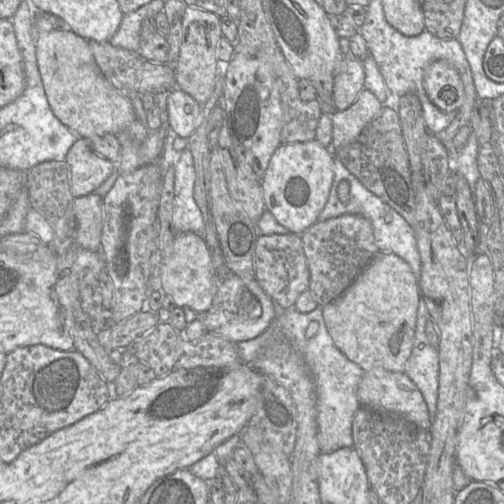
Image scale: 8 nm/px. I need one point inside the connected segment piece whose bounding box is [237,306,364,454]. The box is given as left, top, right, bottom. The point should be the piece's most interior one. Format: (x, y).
(336, 378)

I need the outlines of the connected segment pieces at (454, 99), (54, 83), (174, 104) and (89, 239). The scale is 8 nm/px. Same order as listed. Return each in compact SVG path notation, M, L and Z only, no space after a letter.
M433 60L425 66L423 87L429 100L445 113L459 110L464 102L461 77L446 60Z
M54 29L37 32L35 47L37 65L49 106L56 118L77 136L88 140L93 136L116 134L137 119L130 99L117 91L101 72L87 39L75 34L71 29Z
M180 89L169 91L166 103L170 129L179 137L189 138L198 125L202 105Z
M95 193L75 197L73 212L76 221L77 246L101 252L103 197Z

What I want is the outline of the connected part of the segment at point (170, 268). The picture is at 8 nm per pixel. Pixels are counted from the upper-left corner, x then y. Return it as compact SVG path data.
M191 231L177 233L169 256L158 260L157 273L164 293L172 298L176 307L188 306L198 313L211 307L219 280L214 273L210 250L202 237Z

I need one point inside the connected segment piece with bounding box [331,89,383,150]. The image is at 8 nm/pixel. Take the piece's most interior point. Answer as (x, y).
(346, 125)

